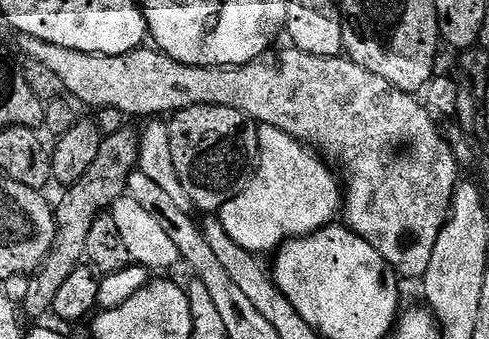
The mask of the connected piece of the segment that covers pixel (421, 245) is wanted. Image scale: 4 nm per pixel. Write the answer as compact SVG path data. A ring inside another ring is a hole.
M20 35L20 51L25 55L27 62L37 62L46 65L58 78L62 81L65 92L77 104L92 107L91 109L99 109L101 107L109 107L110 109L118 109L125 117L132 115L144 115L143 117L168 117L178 111L185 111L191 107L233 107L238 109L249 119L257 124L273 127L274 129L282 129L282 133L286 133L290 137L294 137L300 143L306 143L313 149L318 149L319 154L323 156L329 164L336 165L340 162L344 166L343 178L346 182L342 187L342 219L349 229L358 237L362 237L366 241L370 241L370 245L374 245L374 249L378 249L378 253L382 253L382 257L386 257L386 261L396 270L397 275L405 280L416 279L423 280L426 269L430 265L430 257L432 250L436 244L436 238L445 223L450 218L452 209L452 198L456 192L457 183L461 182L462 171L461 164L456 162L456 155L449 146L447 138L439 131L437 120L432 118L432 114L421 105L419 98L411 91L403 91L394 85L390 85L390 81L386 81L382 77L378 77L378 73L370 73L370 69L362 69L362 65L358 65L354 60L347 57L316 57L310 56L308 53L300 52L293 46L285 46L285 51L280 51L275 55L275 50L270 49L264 55L259 55L254 61L250 61L241 67L199 67L198 65L182 65L178 61L174 61L174 57L163 55L162 52L153 49L151 46L145 45L137 47L135 51L130 53L122 53L121 55L95 55L94 53L82 53L74 49L62 49L62 45L50 45L46 41L38 41L38 37L30 37L29 35ZM396 147L408 147L408 152L404 156L400 156L400 151Z

